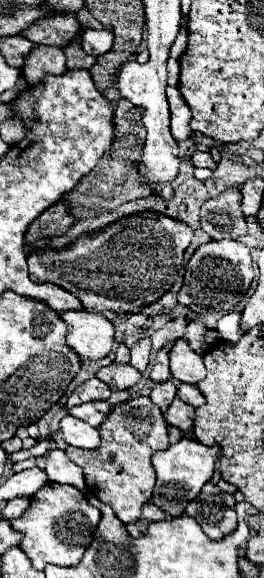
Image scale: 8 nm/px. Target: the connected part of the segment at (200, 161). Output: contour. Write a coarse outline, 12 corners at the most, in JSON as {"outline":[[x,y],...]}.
{"outline":[[194,152],[196,168],[216,170],[216,162],[208,152]]}

